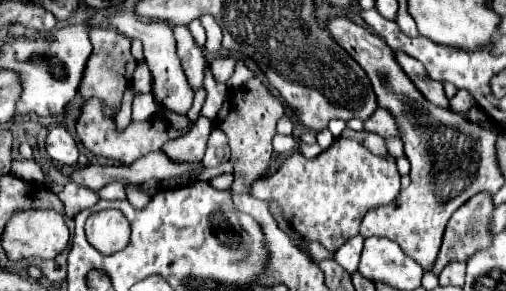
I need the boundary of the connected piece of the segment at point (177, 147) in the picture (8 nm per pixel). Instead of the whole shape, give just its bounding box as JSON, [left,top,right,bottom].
[162,116,216,164]

